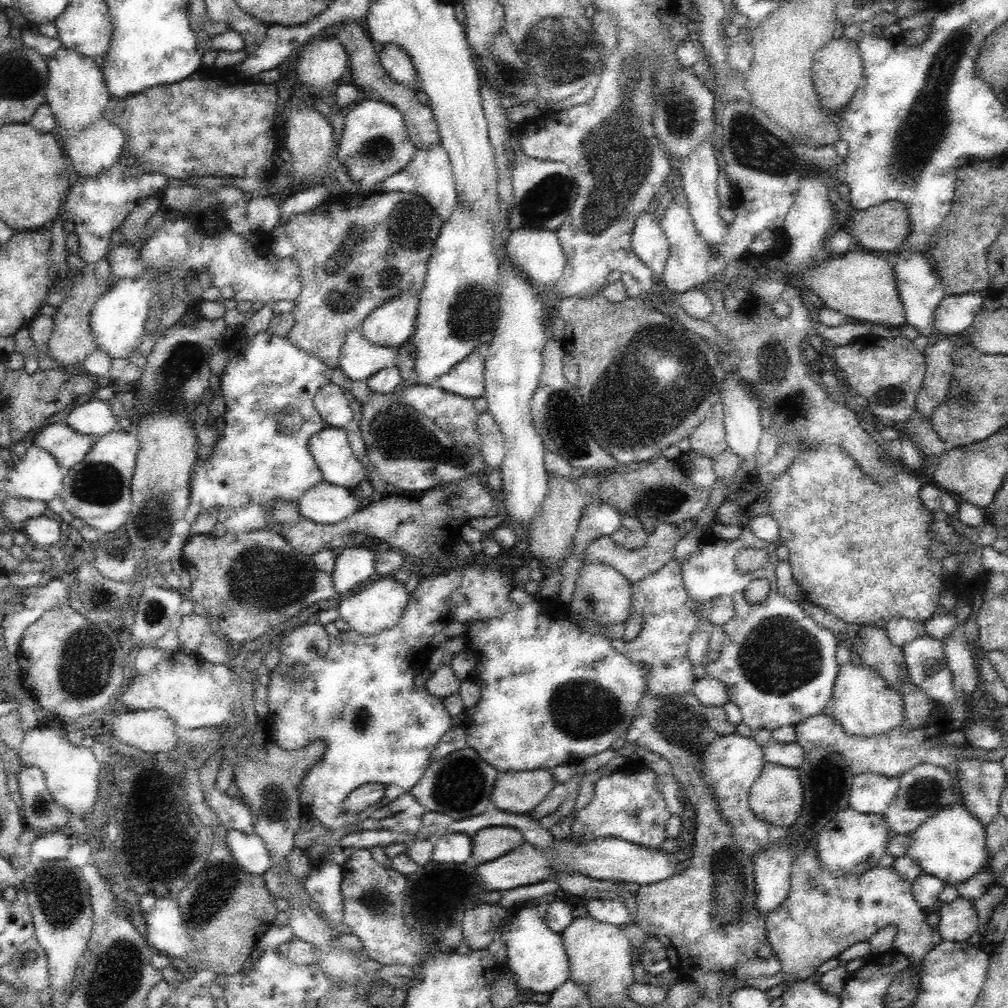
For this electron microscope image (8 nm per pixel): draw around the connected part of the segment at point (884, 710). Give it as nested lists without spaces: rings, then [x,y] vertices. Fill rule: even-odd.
[[[851,662],[840,667],[830,702],[833,719],[842,725],[846,733],[857,737],[886,734],[899,727],[905,717],[905,704],[905,693],[890,688],[874,669]]]

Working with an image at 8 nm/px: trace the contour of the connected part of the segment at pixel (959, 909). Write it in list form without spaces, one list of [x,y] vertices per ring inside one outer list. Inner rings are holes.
[[[958,897],[944,904],[939,911],[940,923],[937,930],[944,940],[962,942],[978,930],[978,915],[974,902]]]

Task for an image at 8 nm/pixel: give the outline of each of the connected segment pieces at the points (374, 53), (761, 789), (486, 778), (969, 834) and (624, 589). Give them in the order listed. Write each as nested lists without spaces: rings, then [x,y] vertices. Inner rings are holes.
[[[348,21],[335,28],[334,32],[348,53],[350,68],[347,70],[352,70],[354,82],[358,86],[362,86],[366,92],[378,96],[378,100],[396,107],[402,113],[407,133],[417,149],[426,150],[433,146],[440,146],[441,138],[432,109],[429,105],[424,105],[418,101],[414,89],[408,88],[403,82],[392,80],[390,75],[386,73],[380,61],[379,46],[368,35],[365,25],[358,21]]]
[[[770,764],[763,766],[760,776],[751,786],[748,802],[752,812],[763,820],[776,826],[791,827],[801,815],[804,787],[800,780],[797,768]]]
[[[472,747],[463,748],[432,761],[422,778],[412,787],[412,796],[426,812],[440,812],[453,820],[470,818],[486,810],[490,802],[490,794],[496,782],[498,770],[482,760]]]
[[[961,802],[951,804],[944,810],[940,810],[939,813],[933,814],[923,825],[917,826],[917,829],[911,834],[913,839],[907,848],[907,853],[921,867],[923,873],[936,876],[946,884],[955,886],[960,882],[968,881],[968,878],[978,874],[980,871],[988,869],[990,856],[986,848],[987,836],[985,828],[986,826],[973,814],[970,814]]]
[[[587,552],[587,558],[584,559],[584,564],[580,566],[580,570],[578,570],[578,573],[580,573],[580,576],[578,576],[578,580],[576,582],[576,590],[574,590],[574,596],[572,596],[572,600],[570,600],[569,606],[571,609],[573,609],[578,616],[581,618],[586,617],[590,618],[593,623],[601,623],[601,624],[612,624],[612,623],[624,623],[630,614],[630,602],[631,602],[631,596],[632,596],[632,583],[621,573],[618,572],[615,568],[612,568],[612,566],[606,566],[605,564],[600,564],[599,562],[590,562],[588,559],[588,552]]]

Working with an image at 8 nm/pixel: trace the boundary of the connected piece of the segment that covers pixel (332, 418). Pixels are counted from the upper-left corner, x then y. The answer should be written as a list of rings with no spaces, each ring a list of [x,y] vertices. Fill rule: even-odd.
[[[335,383],[322,386],[314,396],[313,404],[324,423],[332,428],[344,429],[353,420],[351,403],[344,389]]]

